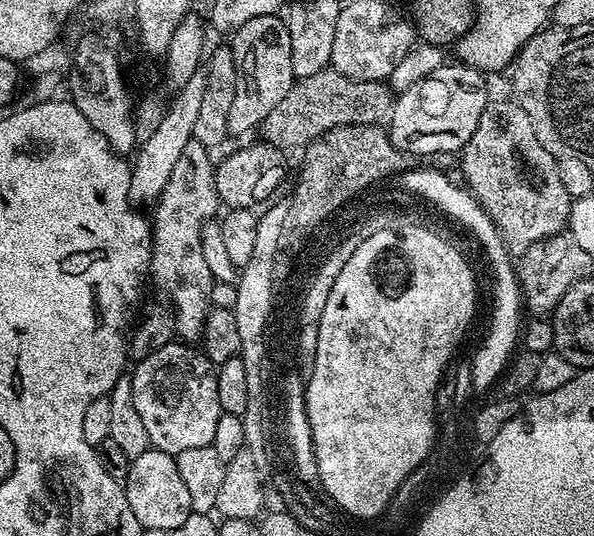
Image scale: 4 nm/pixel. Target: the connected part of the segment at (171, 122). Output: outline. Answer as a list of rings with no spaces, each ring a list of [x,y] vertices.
[[[198,68],[195,74],[189,79],[188,83],[177,90],[173,95],[174,102],[170,101],[165,108],[163,119],[160,127],[149,136],[148,141],[140,145],[140,148],[133,154],[132,170],[130,173],[130,196],[135,202],[141,201],[153,202],[162,196],[164,187],[168,183],[168,175],[172,175],[172,167],[176,167],[176,159],[180,159],[180,151],[184,151],[184,147],[188,147],[188,143],[194,140],[194,128],[196,127],[196,115],[200,111],[200,103],[204,100],[204,87],[208,87],[208,79],[206,78],[205,68]]]

